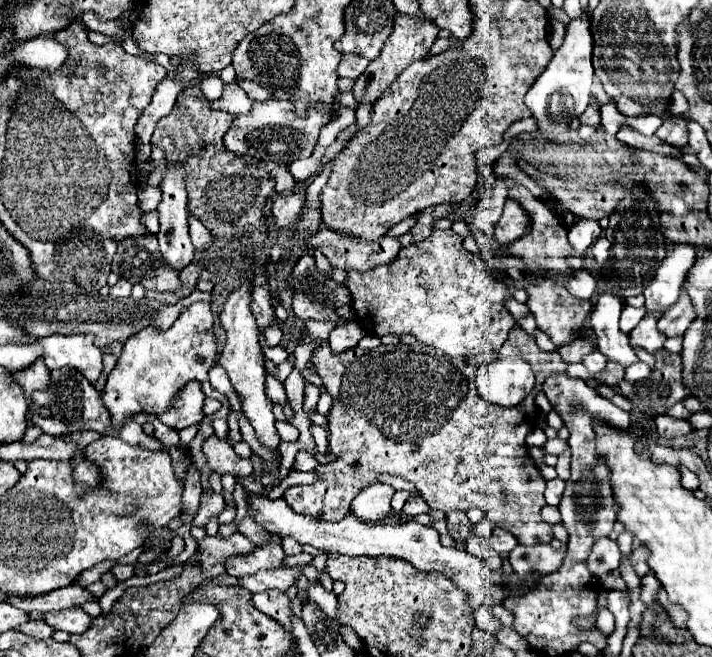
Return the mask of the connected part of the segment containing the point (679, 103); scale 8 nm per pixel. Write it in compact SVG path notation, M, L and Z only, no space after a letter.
M675 90L671 97L671 104L669 105L669 114L671 116L681 116L688 109L688 103L685 96Z

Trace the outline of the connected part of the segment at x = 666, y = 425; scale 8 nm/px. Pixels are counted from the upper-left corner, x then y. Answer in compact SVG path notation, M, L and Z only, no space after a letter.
M657 416L655 418L655 430L661 438L679 438L693 432L687 420L677 420L671 416Z

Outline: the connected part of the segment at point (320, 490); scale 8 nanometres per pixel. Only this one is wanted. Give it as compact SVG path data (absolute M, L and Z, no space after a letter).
M325 342L313 352L311 362L317 366L325 390L333 396L327 428L329 448L333 444L335 460L315 470L319 482L285 490L285 500L297 514L307 514L325 522L343 520L357 492L379 482L379 474L391 474L413 482L431 510L467 512L469 508L481 508L489 520L515 534L523 546L549 544L553 540L551 524L545 524L539 514L545 506L545 480L525 444L531 432L531 420L515 420L509 416L511 412L507 408L481 400L475 386L475 356L451 358L419 342L413 346L381 344L373 350L355 346L343 354L331 354Z

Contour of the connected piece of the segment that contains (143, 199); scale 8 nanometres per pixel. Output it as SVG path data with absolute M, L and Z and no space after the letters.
M143 184L143 186L139 186L137 194L139 194L141 208L143 208L145 212L149 212L149 210L157 208L157 204L161 202L161 188L159 188L159 186L149 186L149 184Z

